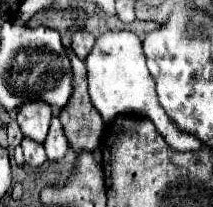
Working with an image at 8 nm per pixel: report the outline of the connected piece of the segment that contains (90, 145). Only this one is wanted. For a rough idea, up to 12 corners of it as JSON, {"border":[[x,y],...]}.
{"border":[[72,55],[74,93],[58,115],[70,145],[92,151],[106,123],[90,103],[84,61]]}

